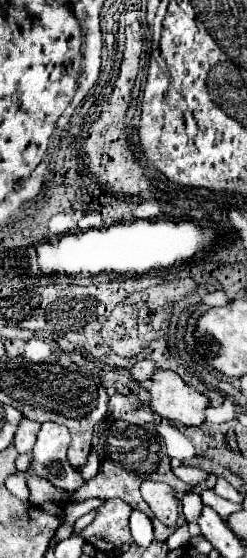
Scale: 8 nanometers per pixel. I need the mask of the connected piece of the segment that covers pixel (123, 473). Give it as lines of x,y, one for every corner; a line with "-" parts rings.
138,400
138,402
134,402
134,404
130,406
130,410
120,410
120,422
118,422
116,418
114,418
114,420
112,420
112,418
104,418
102,422
98,422
98,424
94,426
94,438
98,438
98,448
110,448
110,458
106,458
106,460
100,464
100,472
98,472
90,482
86,482
86,486
82,486
82,490
78,490
76,494
66,494
66,490
56,490
56,486
50,486
50,482
46,482
46,480
42,480
42,478
36,478
34,474
28,474
30,502
34,502
34,504
38,502
38,506
40,506
40,504
44,504
44,502
48,502
48,500
52,500
52,502
60,502
60,500
76,500
76,502
82,502
82,500
86,500
86,498
102,498
102,500
120,498
120,500
128,502
134,510
142,510
144,514
148,514
150,520
152,520
152,524
154,524
154,538
160,540
160,542
164,542
164,540
176,530
176,526
174,526
174,528
168,528
168,526
164,526
162,522
158,522
158,520
152,516
152,510
148,508
148,504
146,504
146,502
142,500
142,496
140,496
140,484
142,484
144,480
158,480
158,482
168,482
168,480
172,480
172,486
176,488
178,498
182,498
186,492
196,492
196,494
200,494
200,492
206,490
206,488
214,488
216,476
210,476
206,482
202,482
202,484
198,484
198,486
186,486
178,476
172,474
170,456
166,454
164,440
156,434
156,426
154,426
154,424
146,426
146,432
144,432
144,434
138,434
138,438
136,438
136,434
132,436
132,434
124,432
124,430
122,430
122,426
126,426
124,416
138,412
140,406
142,406
142,402

